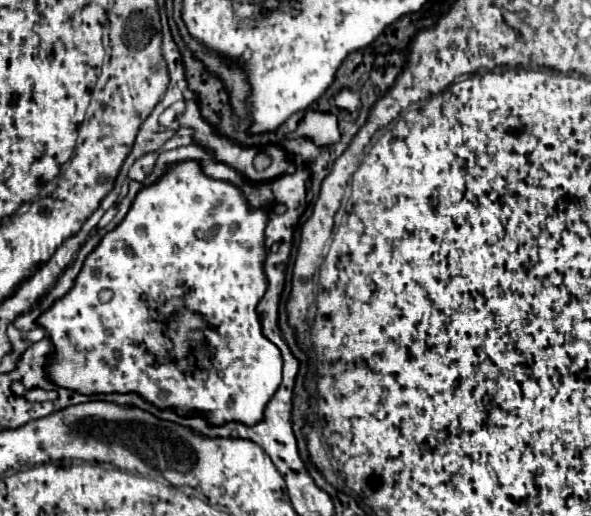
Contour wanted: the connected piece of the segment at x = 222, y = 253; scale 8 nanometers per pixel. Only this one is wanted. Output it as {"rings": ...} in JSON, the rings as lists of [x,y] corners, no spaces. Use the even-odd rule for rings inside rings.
{"rings":[[[190,160],[190,164],[174,164],[174,168],[166,168],[166,176],[162,176],[162,180],[158,180],[158,184],[150,184],[150,188],[142,188],[142,192],[138,192],[138,196],[134,198],[126,218],[114,230],[110,230],[100,240],[100,244],[88,254],[80,274],[74,280],[74,286],[68,290],[68,294],[58,298],[52,304],[52,308],[48,308],[38,318],[38,326],[46,332],[46,336],[54,344],[54,350],[50,352],[48,362],[46,362],[46,374],[50,376],[50,382],[54,382],[60,388],[70,388],[72,392],[82,392],[86,396],[90,396],[90,394],[112,394],[112,392],[118,392],[118,394],[138,392],[138,396],[142,396],[144,400],[150,400],[150,404],[154,404],[156,408],[178,408],[178,412],[182,412],[182,416],[190,416],[190,412],[202,412],[202,416],[206,416],[206,420],[210,420],[210,424],[228,424],[228,422],[240,422],[240,424],[246,424],[246,426],[258,424],[258,420],[262,420],[262,416],[264,416],[266,404],[270,402],[270,396],[274,396],[274,392],[280,388],[282,362],[284,362],[280,350],[276,348],[276,344],[272,344],[268,338],[264,338],[262,322],[260,322],[260,316],[256,312],[258,300],[262,300],[262,296],[266,292],[264,262],[266,262],[268,252],[266,252],[266,244],[264,244],[264,230],[266,230],[266,208],[250,208],[248,200],[244,198],[244,194],[238,186],[234,186],[226,180],[214,180],[214,178],[206,176],[202,172],[202,166],[198,164],[198,160]],[[180,282],[186,282],[186,286],[190,288],[190,292],[186,294],[188,308],[194,310],[194,312],[204,314],[204,318],[218,328],[218,332],[216,330],[204,330],[208,344],[214,348],[212,358],[204,358],[204,354],[194,350],[198,362],[208,368],[206,374],[196,370],[192,376],[186,376],[186,374],[180,374],[172,364],[152,366],[152,358],[160,356],[160,344],[166,338],[164,338],[162,326],[158,322],[148,322],[148,306],[146,306],[144,296],[150,296],[150,298],[160,300],[160,302],[170,300],[172,296],[184,296],[184,288],[182,288]]]}

